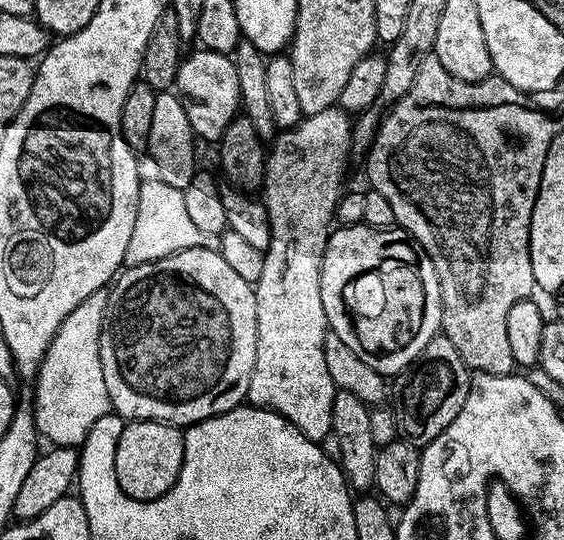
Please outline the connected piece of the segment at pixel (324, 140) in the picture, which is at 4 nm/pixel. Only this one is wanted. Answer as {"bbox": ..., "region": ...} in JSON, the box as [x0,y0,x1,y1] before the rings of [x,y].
{"bbox":[246,106,353,442],"region":[[[336,106],[321,110],[321,114],[304,116],[294,128],[280,131],[273,141],[275,149],[267,152],[267,171],[263,173],[261,188],[261,199],[269,214],[271,241],[263,253],[265,266],[261,278],[253,286],[257,302],[257,358],[249,378],[246,403],[281,414],[305,438],[316,442],[332,435],[333,398],[337,391],[325,364],[325,338],[329,329],[325,306],[321,306],[321,262],[333,231],[335,207],[345,188],[343,171],[347,168],[347,155],[353,152],[352,127],[352,117]]]}

